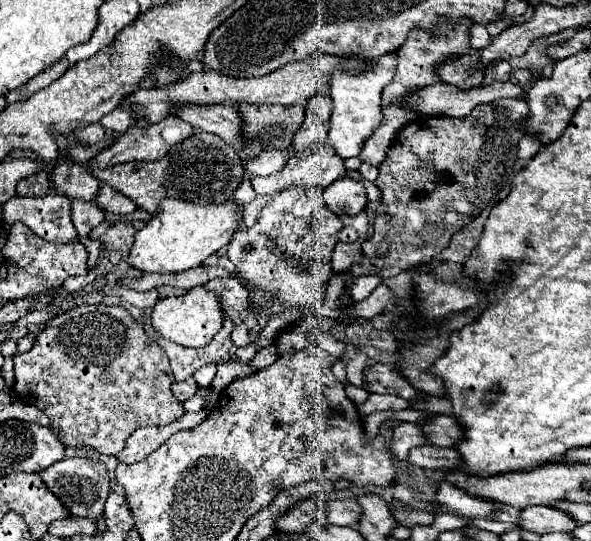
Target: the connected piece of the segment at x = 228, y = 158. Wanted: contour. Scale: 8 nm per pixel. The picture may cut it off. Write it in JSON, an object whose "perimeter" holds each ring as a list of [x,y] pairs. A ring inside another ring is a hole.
{"perimeter":[[[195,133],[187,141],[175,145],[163,159],[159,161],[139,161],[139,163],[121,163],[107,169],[93,169],[93,175],[123,193],[135,205],[147,213],[155,213],[159,201],[165,197],[175,197],[193,203],[221,203],[231,199],[241,177],[243,177],[243,161],[235,153],[231,145],[227,145],[221,137],[211,133]]]}

